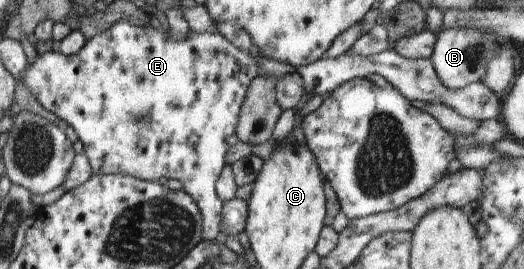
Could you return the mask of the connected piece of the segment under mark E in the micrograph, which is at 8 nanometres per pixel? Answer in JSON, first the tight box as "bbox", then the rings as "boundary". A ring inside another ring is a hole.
{"bbox":[18,21,257,241],"boundary":[[[120,21],[111,26],[107,31],[97,34],[91,38],[85,47],[77,54],[66,56],[58,51],[50,51],[38,55],[31,63],[27,64],[23,75],[18,81],[29,89],[31,95],[37,98],[37,101],[45,112],[52,113],[59,120],[67,122],[68,126],[75,129],[79,141],[83,143],[84,152],[89,160],[92,174],[97,175],[130,175],[140,180],[159,181],[160,178],[173,179],[182,185],[186,194],[195,200],[197,207],[202,215],[202,239],[207,241],[216,241],[221,237],[221,216],[223,202],[216,194],[216,181],[219,178],[222,168],[226,165],[226,153],[229,148],[227,137],[234,134],[239,112],[249,84],[256,78],[257,68],[254,56],[251,52],[242,51],[231,42],[228,42],[219,32],[215,34],[203,33],[197,34],[190,30],[190,34],[185,39],[174,40],[168,32],[154,30],[149,25],[134,26],[129,21]]]}

